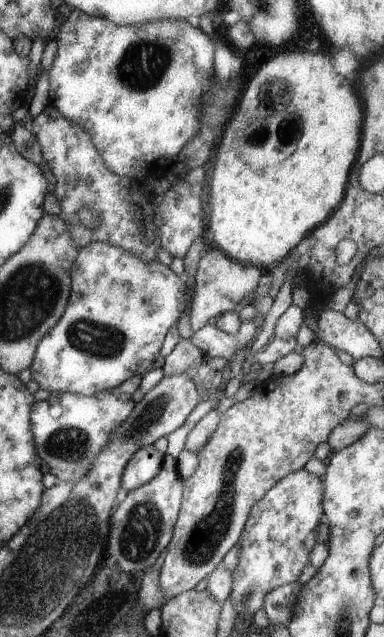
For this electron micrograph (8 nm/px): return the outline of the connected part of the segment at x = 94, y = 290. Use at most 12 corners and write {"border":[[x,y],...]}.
{"border":[[94,241],[30,370],[96,395],[152,370],[186,308],[169,266]]}

